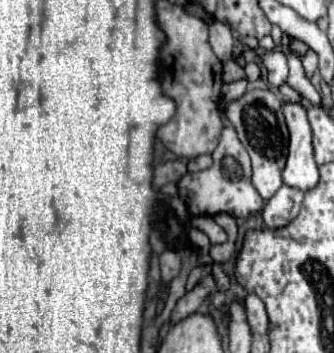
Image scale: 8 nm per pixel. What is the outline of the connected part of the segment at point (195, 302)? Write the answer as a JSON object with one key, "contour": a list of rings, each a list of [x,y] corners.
{"contour":[[[205,276],[189,294],[185,294],[185,296],[177,302],[177,306],[175,306],[173,312],[171,312],[169,322],[171,322],[171,324],[177,324],[177,322],[185,320],[189,314],[193,314],[193,312],[203,304],[205,296],[207,296],[209,292],[213,292],[213,290],[215,290],[215,280],[213,280],[211,276]]]}

